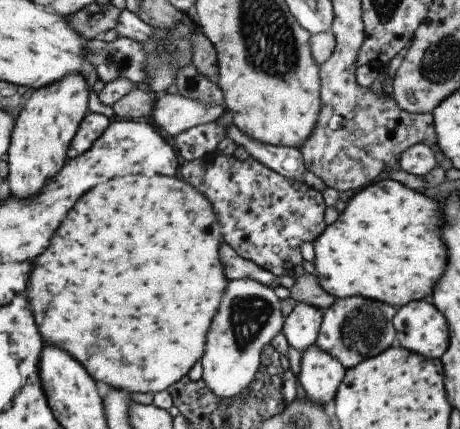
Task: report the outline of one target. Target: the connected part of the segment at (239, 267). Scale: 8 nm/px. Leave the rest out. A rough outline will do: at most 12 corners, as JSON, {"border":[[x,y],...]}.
{"border":[[219,244],[227,280],[252,279],[276,288],[276,277]]}

